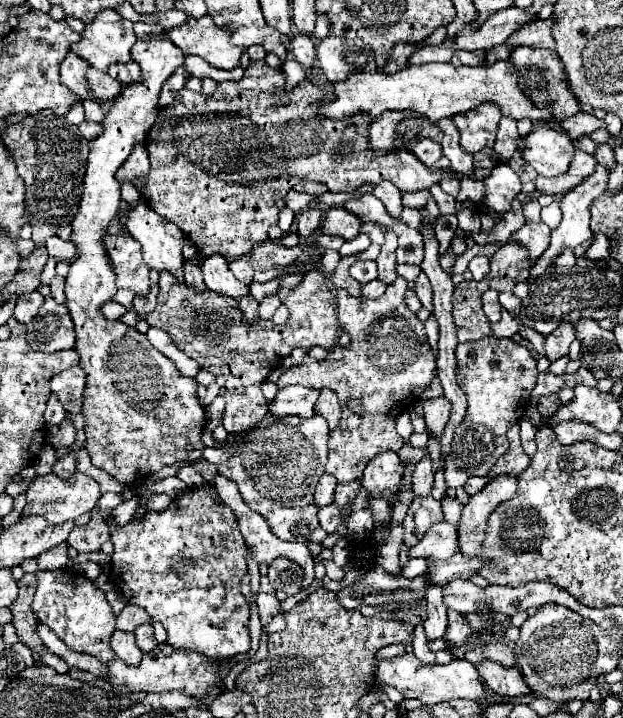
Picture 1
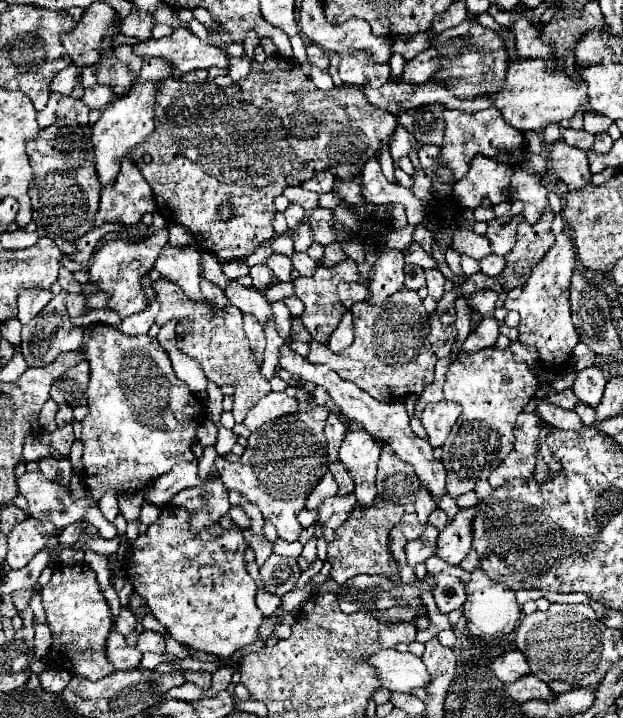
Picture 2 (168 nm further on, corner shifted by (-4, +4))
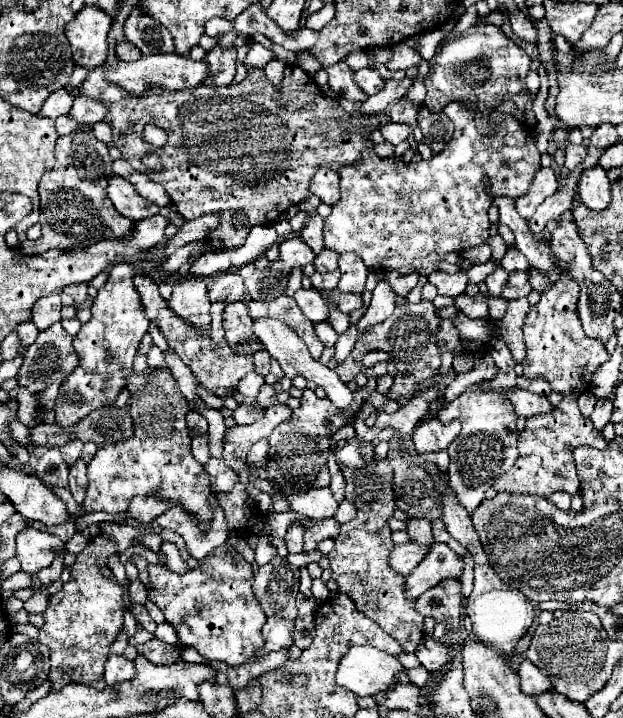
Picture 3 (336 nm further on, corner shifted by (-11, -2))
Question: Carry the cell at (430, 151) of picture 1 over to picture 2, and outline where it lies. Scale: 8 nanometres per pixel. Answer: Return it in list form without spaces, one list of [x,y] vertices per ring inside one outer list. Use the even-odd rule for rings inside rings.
[[[397,126],[397,134],[393,134],[393,142],[391,142],[391,156],[395,160],[399,160],[401,156],[409,156],[411,150],[417,150],[421,144],[409,136],[407,130],[403,130],[401,126]]]

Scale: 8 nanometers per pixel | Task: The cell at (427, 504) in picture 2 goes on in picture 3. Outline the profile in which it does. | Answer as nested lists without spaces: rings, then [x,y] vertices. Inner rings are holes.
[[[412,518],[406,522],[406,532],[410,536],[410,542],[420,542],[424,546],[432,546],[432,528],[428,518]]]

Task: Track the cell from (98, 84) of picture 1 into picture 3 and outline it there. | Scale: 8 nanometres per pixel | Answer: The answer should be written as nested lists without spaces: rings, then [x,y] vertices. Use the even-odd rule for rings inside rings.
[[[80,96],[80,98],[74,98],[74,104],[72,104],[68,116],[70,116],[76,124],[92,126],[92,124],[104,120],[106,108],[104,108],[98,100],[88,100],[88,98]]]

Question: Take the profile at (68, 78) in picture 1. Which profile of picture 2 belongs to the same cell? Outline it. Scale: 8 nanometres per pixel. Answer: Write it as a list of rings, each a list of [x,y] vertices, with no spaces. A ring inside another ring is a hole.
[[[69,64],[65,70],[61,70],[61,74],[57,74],[51,82],[51,90],[53,92],[61,92],[61,94],[71,94],[71,90],[81,82],[81,68],[75,64]]]

